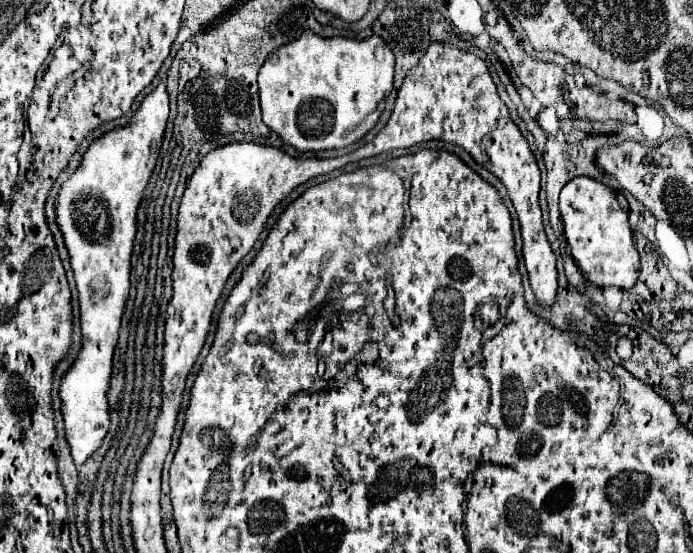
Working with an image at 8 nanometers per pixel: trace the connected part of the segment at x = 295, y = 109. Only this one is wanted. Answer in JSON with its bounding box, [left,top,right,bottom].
[258,31,394,151]

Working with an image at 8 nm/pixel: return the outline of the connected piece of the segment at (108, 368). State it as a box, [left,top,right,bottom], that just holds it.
[56,81,168,467]

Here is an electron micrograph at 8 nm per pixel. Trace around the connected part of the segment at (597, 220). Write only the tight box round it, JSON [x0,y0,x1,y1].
[560,177,640,289]

